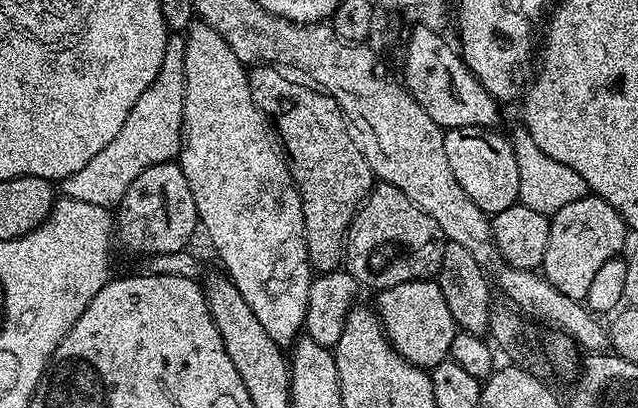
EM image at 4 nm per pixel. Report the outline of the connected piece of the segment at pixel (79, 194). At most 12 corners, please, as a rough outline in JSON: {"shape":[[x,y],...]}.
{"shape":[[184,37],[117,138],[61,181],[68,200],[114,209],[133,178],[183,147]]}

